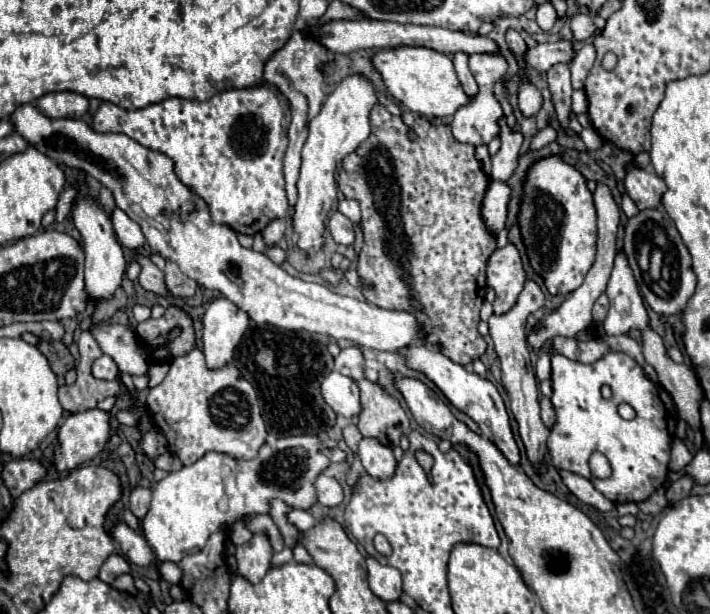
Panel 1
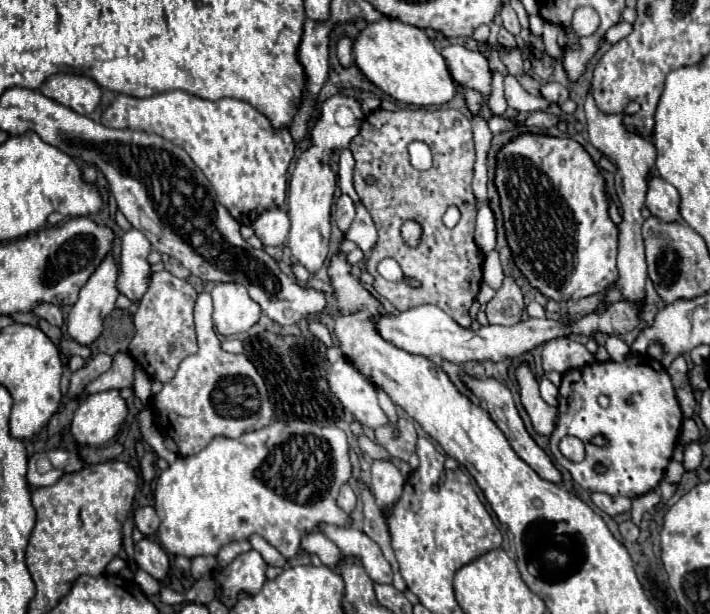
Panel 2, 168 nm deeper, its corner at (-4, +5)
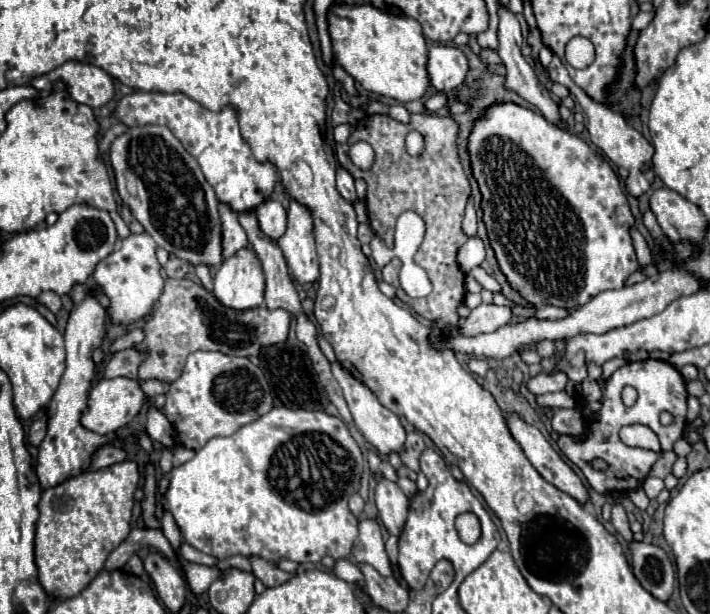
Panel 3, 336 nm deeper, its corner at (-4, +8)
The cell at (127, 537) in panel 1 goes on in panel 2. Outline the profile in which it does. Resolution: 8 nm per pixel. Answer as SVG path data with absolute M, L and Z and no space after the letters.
M143 538L135 544L135 560L141 570L157 580L165 580L169 574L169 556L157 542L149 538Z

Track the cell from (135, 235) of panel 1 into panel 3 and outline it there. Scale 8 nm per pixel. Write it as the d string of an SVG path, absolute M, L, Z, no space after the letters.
M147 233L131 235L123 239L109 257L97 263L91 277L109 299L107 317L113 325L129 325L147 317L155 301L161 297L165 279L161 277L161 265L157 261L155 251L157 243L153 241L153 237L149 237Z

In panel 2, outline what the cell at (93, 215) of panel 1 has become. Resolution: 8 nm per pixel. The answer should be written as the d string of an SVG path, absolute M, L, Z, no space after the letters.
M109 252L103 262L97 266L97 270L89 276L87 284L81 288L79 292L79 300L75 302L75 306L71 308L69 316L67 316L67 330L69 336L79 342L79 344L91 344L103 330L103 320L111 314L111 310L115 308L115 300L119 296L119 286L117 286L117 278L119 278L119 268L115 262L113 252Z

